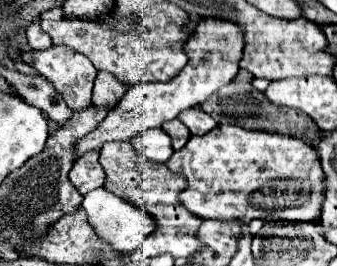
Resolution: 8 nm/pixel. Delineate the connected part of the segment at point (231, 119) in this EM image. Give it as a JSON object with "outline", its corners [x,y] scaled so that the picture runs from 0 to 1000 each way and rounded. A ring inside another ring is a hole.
{"outline":[[[709,267],[697,282],[697,305],[685,305],[685,320],[650,335],[650,350],[638,350],[632,380],[656,380],[644,395],[632,395],[632,432],[644,440],[644,455],[668,455],[674,432],[674,462],[685,470],[709,470],[721,485],[774,485],[774,492],[810,492],[810,500],[846,500],[846,508],[869,508],[881,523],[911,523],[911,538],[935,545],[953,523],[953,492],[947,477],[905,440],[905,425],[881,417],[881,410],[828,410],[816,395],[804,395],[792,372],[780,372],[786,357],[774,342],[757,342],[745,320],[745,274],[733,267]],[[668,380],[668,395],[662,395]],[[644,402],[644,410],[638,410]]]}

